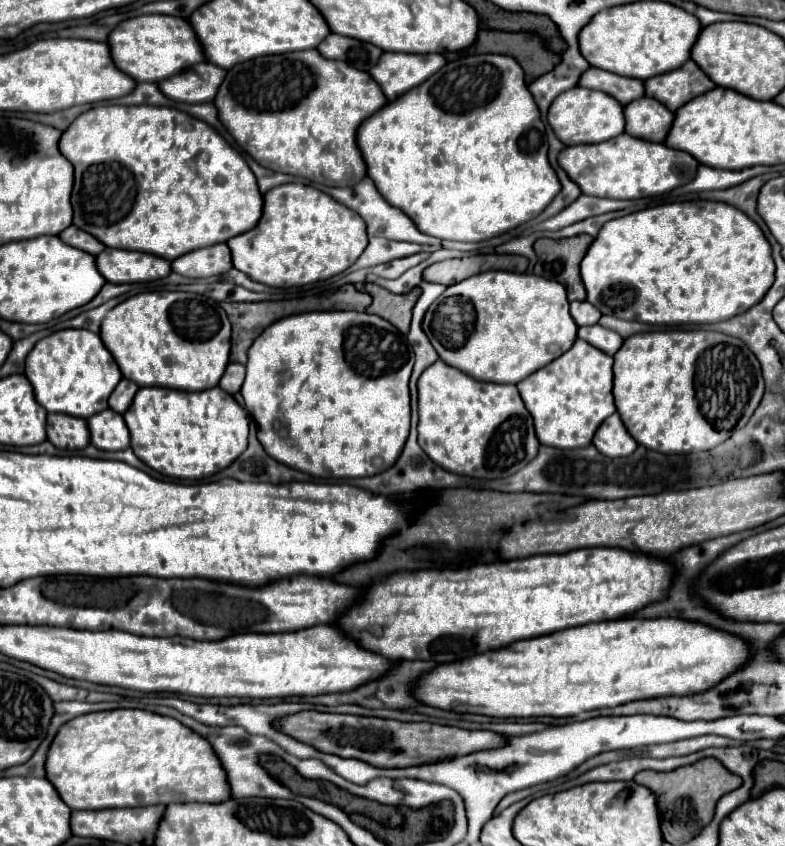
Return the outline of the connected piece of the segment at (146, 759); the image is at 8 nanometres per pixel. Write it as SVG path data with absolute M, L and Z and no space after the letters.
M114 709L114 711L98 711L98 713L88 713L88 715L78 715L72 721L64 723L64 727L58 729L54 741L50 743L50 749L46 753L46 779L54 783L54 789L58 791L60 799L64 799L64 803L70 809L106 809L106 807L142 807L142 805L170 805L170 803L192 803L192 801L200 801L200 803L220 803L230 799L230 787L226 783L226 773L222 769L220 763L216 763L216 755L212 751L212 747L204 741L204 737L200 737L198 733L192 733L188 727L180 725L176 719L172 717L164 717L164 715L156 715L150 711L142 711L142 709Z

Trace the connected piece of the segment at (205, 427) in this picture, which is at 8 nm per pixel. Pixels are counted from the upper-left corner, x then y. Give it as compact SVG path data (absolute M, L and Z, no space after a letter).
M142 387L132 401L132 407L124 413L124 421L130 429L132 451L154 471L176 479L204 479L232 465L248 445L248 413L236 403L232 395L220 387L212 387L200 393L188 393L166 387Z

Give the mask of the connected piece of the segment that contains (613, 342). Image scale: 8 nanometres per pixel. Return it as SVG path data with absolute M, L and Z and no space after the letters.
M602 325L580 327L580 329L578 329L578 337L584 339L586 343L594 345L596 349L608 353L608 355L614 355L614 353L622 347L622 343L624 343L624 339L622 339L616 331L606 329L606 327L602 327Z

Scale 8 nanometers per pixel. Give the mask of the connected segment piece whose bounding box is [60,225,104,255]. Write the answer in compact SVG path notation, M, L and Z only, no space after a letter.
M70 225L68 229L64 229L64 231L60 233L60 239L62 239L66 245L76 247L76 249L80 249L80 251L86 251L86 253L90 253L90 255L98 255L100 251L104 251L104 245L102 245L98 239L94 239L94 237L88 235L86 231L80 231L80 229L74 227L74 225Z

